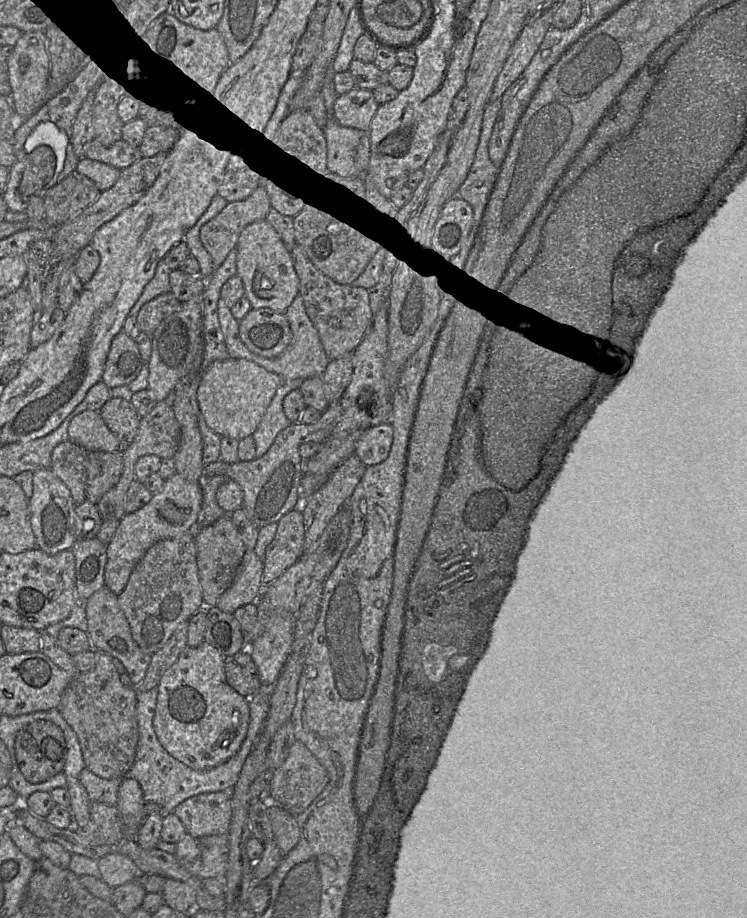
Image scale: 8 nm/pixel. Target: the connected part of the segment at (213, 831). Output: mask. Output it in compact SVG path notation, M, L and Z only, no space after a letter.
M230 791L193 796L178 804L173 813L195 839L224 835L232 820Z

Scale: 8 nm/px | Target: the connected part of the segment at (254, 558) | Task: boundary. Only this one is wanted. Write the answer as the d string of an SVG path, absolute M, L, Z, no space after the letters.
M247 550L232 584L216 606L223 612L234 614L240 607L255 603L262 590L262 573L263 558L255 550Z

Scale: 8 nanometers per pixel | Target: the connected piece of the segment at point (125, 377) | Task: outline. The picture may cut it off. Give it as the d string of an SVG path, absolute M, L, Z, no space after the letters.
M122 330L112 340L102 381L110 389L128 386L145 364L136 341Z

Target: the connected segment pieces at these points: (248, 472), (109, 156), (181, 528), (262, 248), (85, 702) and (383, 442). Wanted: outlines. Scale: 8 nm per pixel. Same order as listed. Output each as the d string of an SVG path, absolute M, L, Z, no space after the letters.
M331 402L329 406L321 412L319 421L313 424L292 423L286 429L281 431L275 438L269 450L260 458L249 462L237 462L228 464L221 460L210 463L205 466L204 474L206 476L224 476L228 480L233 480L240 485L244 493L243 509L249 520L259 529L271 523L276 523L281 517L290 511L295 510L299 500L298 488L302 478L302 457L300 455L300 446L302 444L313 442L323 444L331 435L341 415L339 402Z
M93 139L83 145L83 154L86 158L110 164L121 170L143 157L139 146L134 146L124 139L110 145L104 145Z
M177 472L165 481L163 489L141 509L126 514L119 522L111 541L107 544L104 585L117 597L146 551L156 542L172 539L184 533L197 534L202 512L202 490L198 482L187 481Z
M266 219L253 222L243 229L236 246L236 264L237 275L242 279L245 296L253 309L286 312L300 295L300 282L291 251Z
M98 653L98 661L92 670L73 676L62 694L58 709L78 737L85 768L103 779L123 779L134 762L138 742L137 690L121 682L114 659Z
M390 423L366 428L358 437L354 455L366 466L382 463L389 455L393 442Z

